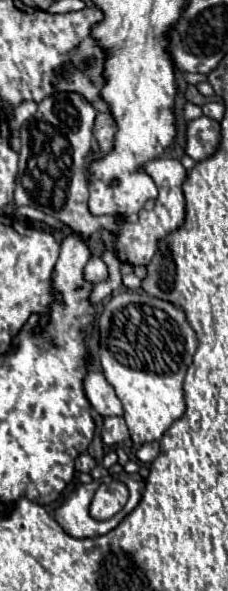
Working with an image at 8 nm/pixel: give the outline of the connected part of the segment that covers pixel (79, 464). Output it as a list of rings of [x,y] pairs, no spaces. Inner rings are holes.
[[[88,452],[82,453],[82,455],[76,459],[76,469],[78,469],[80,473],[90,473],[96,465],[96,461],[88,455]]]

